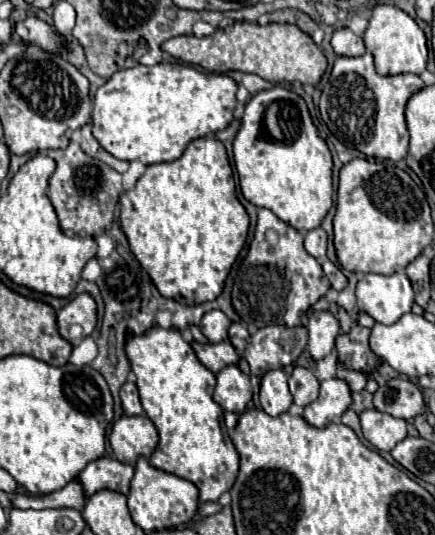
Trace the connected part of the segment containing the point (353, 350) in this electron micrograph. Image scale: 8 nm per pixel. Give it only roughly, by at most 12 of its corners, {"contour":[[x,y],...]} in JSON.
{"contour":[[354,322],[336,338],[338,362],[372,376],[382,360],[370,350],[370,330]]}

